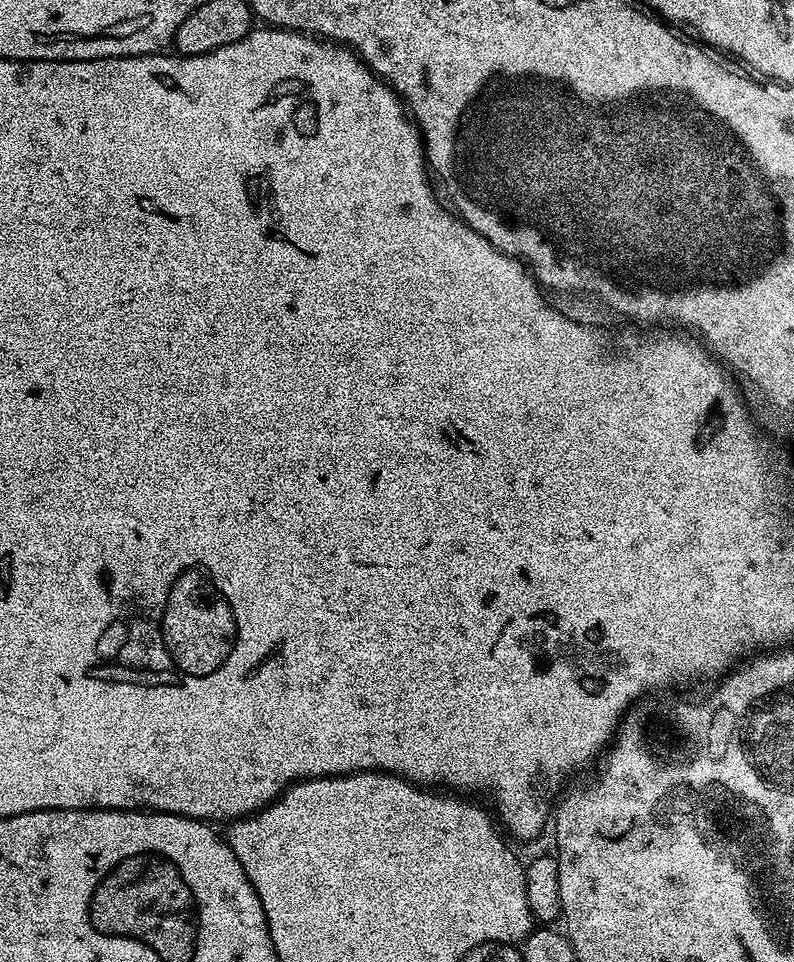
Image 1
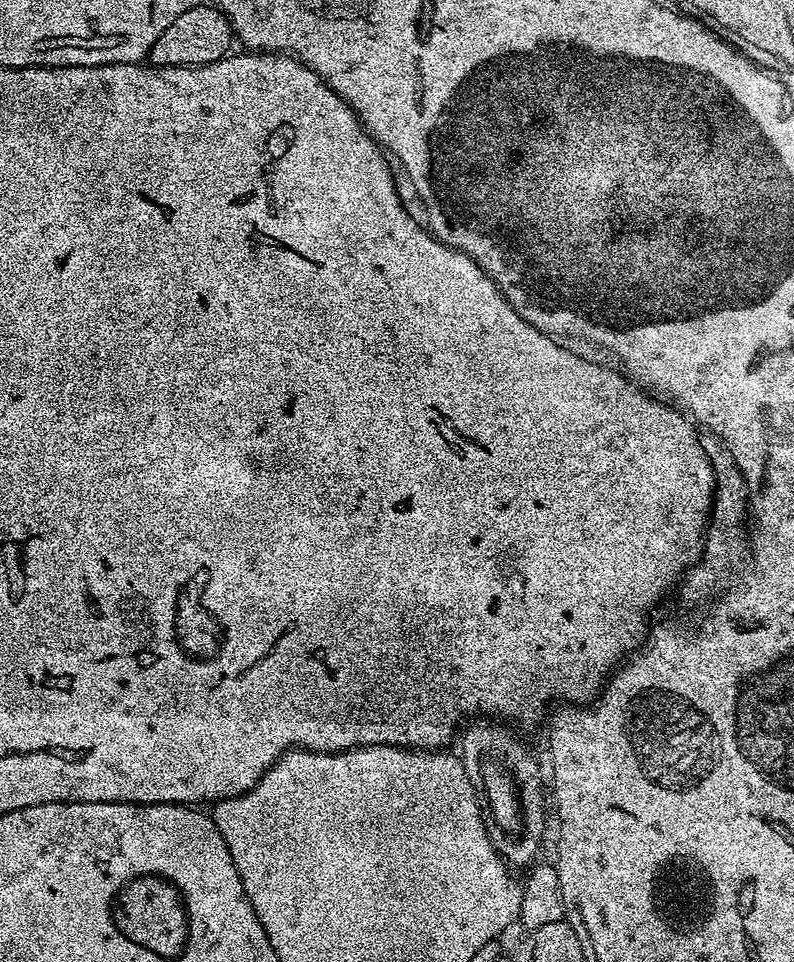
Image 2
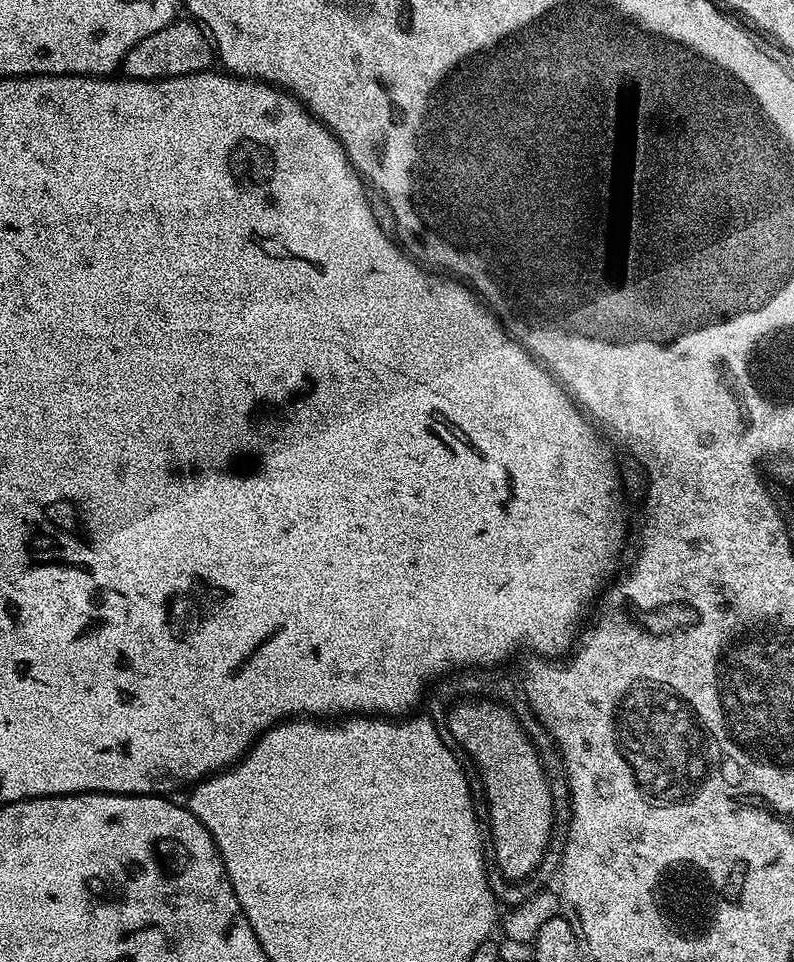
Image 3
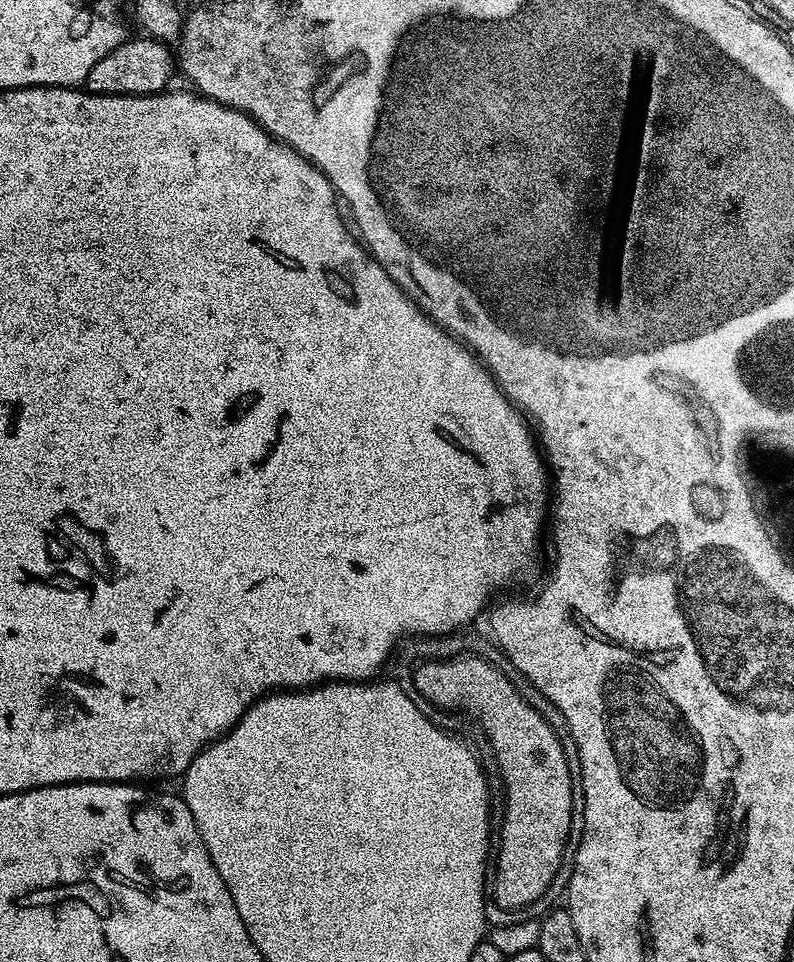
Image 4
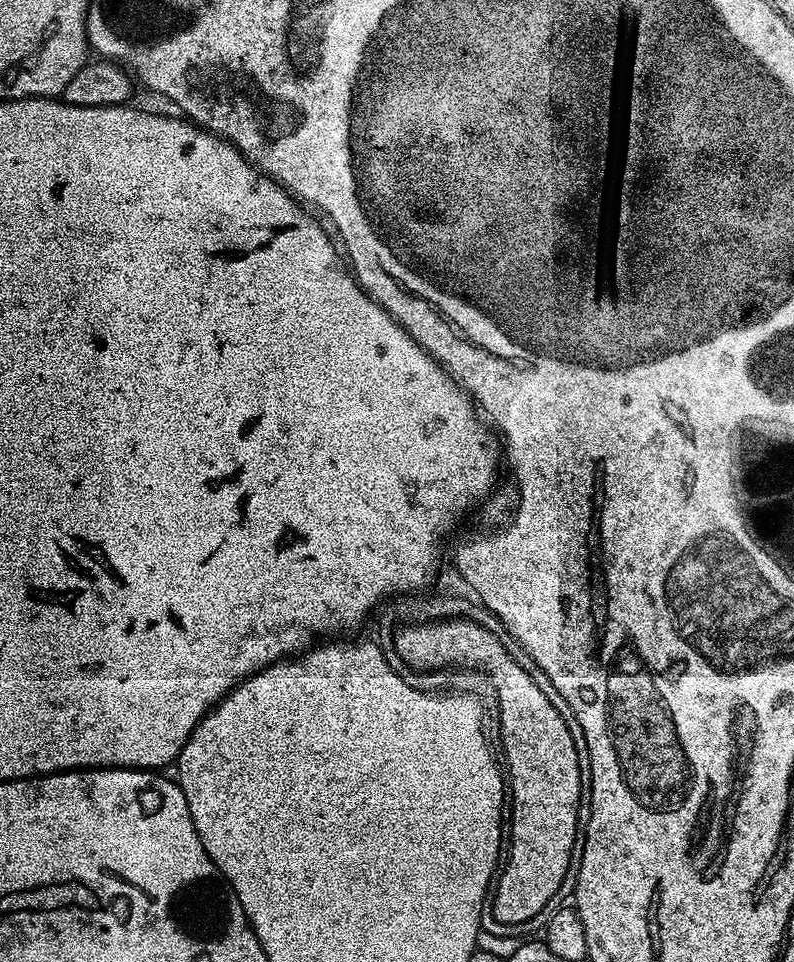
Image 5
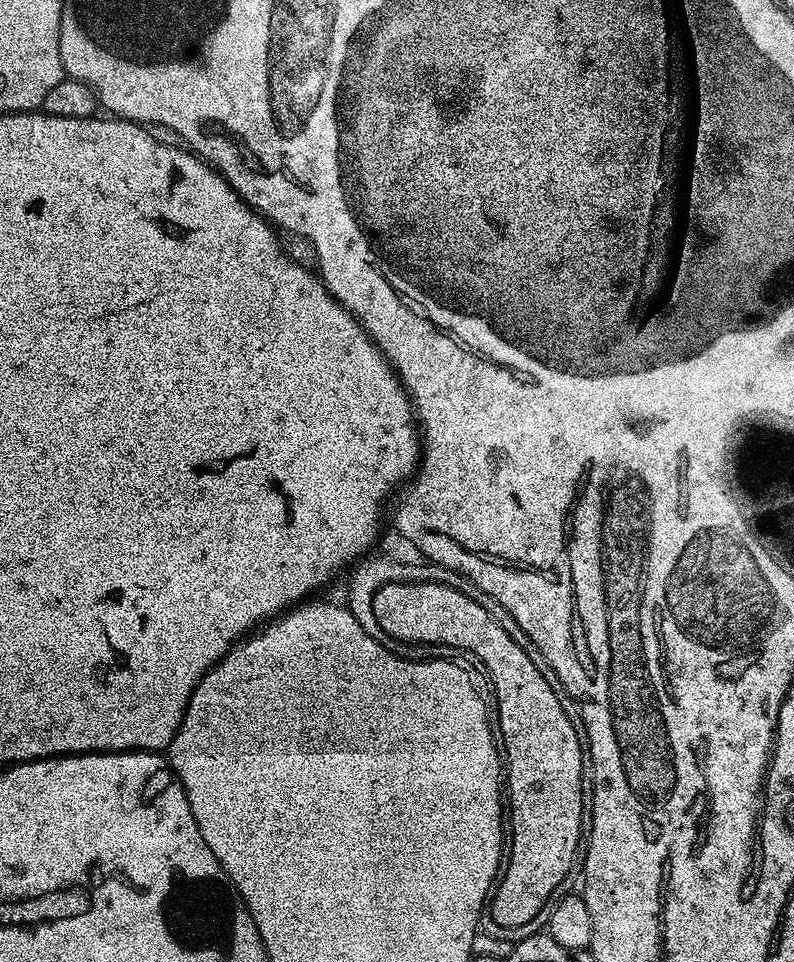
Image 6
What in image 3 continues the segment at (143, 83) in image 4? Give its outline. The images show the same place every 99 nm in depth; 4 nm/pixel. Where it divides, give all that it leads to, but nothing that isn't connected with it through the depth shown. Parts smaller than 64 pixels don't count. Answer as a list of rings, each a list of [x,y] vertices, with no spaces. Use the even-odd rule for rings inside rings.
[[[177,18],[129,50],[124,55],[122,72],[129,80],[165,80],[189,76],[191,72],[207,72],[213,67],[212,60],[214,64],[214,45],[207,31],[191,18]]]

